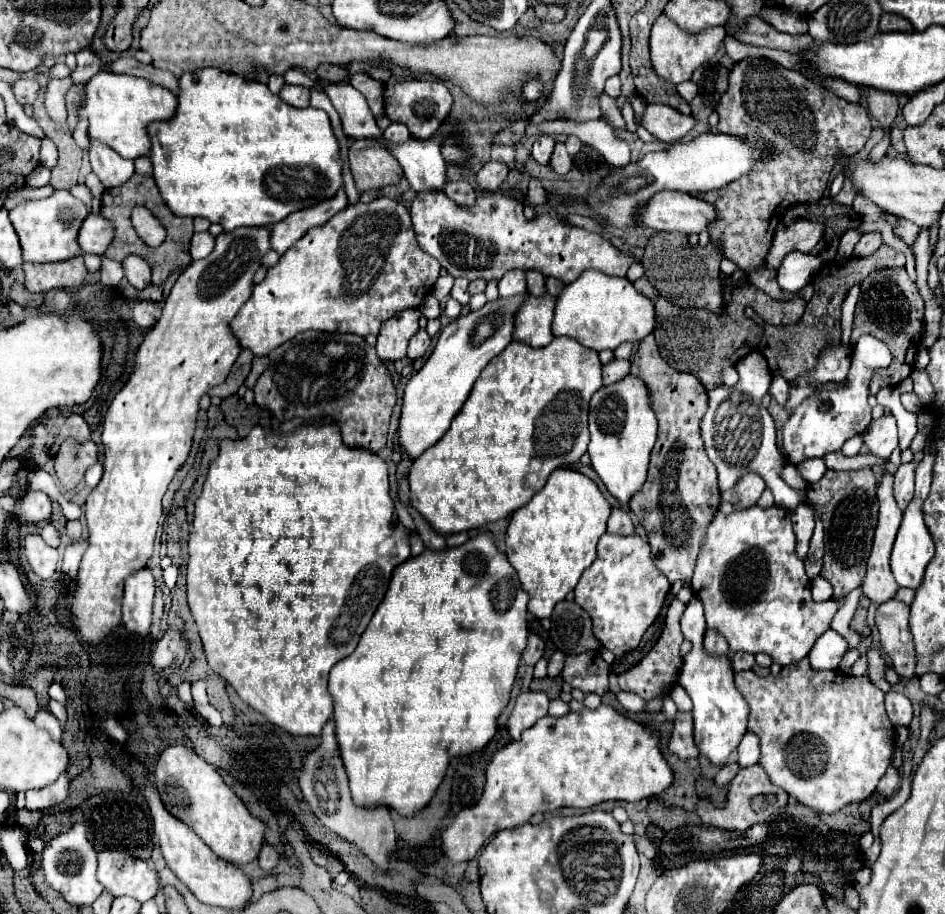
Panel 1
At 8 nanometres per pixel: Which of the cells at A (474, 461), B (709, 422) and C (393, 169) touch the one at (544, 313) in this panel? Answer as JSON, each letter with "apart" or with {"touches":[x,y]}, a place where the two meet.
{"A":{"touches":[531,346]},"B":"apart","C":"apart"}

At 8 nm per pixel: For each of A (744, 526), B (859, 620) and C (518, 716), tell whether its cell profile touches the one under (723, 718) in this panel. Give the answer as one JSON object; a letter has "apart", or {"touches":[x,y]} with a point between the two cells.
{"A":{"touches":[703,609]},"B":"apart","C":"apart"}

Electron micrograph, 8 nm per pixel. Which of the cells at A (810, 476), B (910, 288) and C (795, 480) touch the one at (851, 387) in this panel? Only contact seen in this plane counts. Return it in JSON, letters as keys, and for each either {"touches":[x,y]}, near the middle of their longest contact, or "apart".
{"A":{"touches":[808,458]},"B":{"touches":[883,343]},"C":{"touches":[790,463]}}

